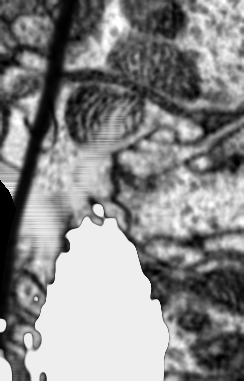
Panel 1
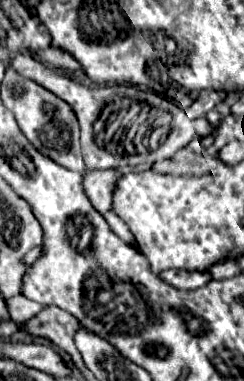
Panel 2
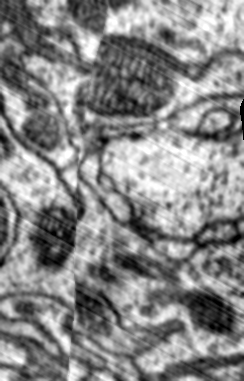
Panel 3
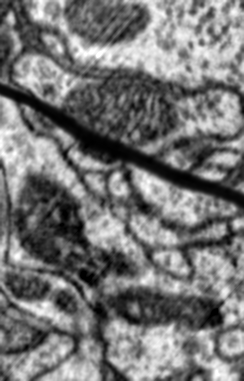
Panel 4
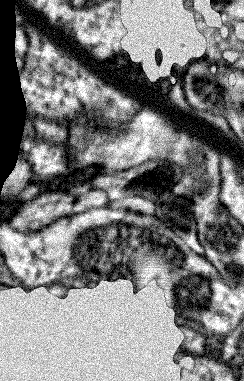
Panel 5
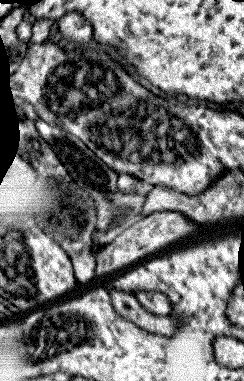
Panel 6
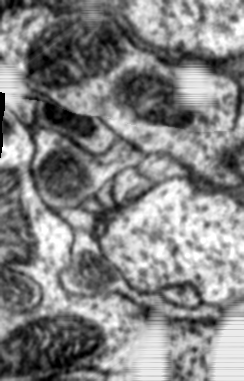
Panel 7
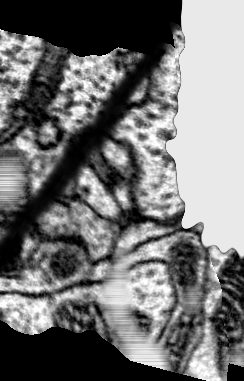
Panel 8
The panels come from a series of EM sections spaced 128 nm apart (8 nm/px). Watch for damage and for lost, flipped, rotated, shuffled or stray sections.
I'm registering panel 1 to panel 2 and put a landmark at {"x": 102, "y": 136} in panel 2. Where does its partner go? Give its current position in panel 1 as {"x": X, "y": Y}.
{"x": 70, "y": 117}

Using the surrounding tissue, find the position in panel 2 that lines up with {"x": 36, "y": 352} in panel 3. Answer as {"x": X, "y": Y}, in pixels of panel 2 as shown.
{"x": 41, "y": 357}

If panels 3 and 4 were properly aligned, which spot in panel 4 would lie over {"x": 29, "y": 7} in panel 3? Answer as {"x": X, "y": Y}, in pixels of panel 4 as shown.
{"x": 23, "y": 13}

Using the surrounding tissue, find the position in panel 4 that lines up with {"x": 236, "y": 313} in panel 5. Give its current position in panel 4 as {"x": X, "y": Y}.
{"x": 14, "y": 61}

